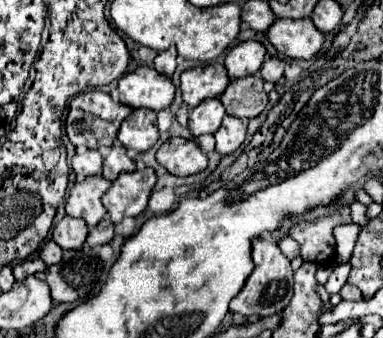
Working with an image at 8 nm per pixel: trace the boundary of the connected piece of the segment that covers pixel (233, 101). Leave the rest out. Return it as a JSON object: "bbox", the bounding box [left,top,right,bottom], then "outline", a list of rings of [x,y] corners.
{"bbox":[219,76,267,118],"outline":[[[247,76],[231,80],[219,100],[229,116],[255,118],[267,106],[267,92],[263,90],[263,80],[259,76]]]}

